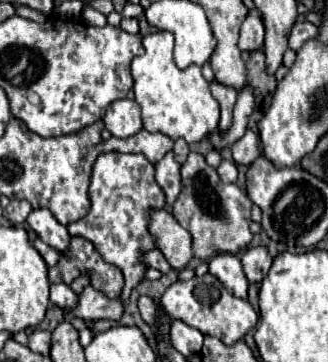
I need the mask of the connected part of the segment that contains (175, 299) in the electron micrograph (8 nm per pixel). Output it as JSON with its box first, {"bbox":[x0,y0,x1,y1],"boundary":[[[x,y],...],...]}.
{"bbox":[161,275,257,345],"boundary":[[[203,275],[193,277],[189,281],[177,281],[173,283],[161,297],[163,309],[169,313],[171,319],[185,321],[187,325],[199,329],[203,335],[211,335],[221,339],[225,345],[233,345],[245,337],[245,333],[255,327],[257,313],[245,299],[237,299],[231,295],[217,277]]]}

